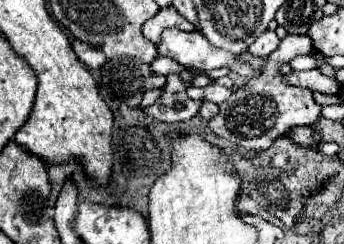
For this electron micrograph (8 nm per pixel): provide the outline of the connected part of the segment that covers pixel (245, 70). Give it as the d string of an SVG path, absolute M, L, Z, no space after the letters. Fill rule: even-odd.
M164 29L158 43L158 53L176 59L188 69L212 71L220 67L230 67L242 77L254 75L254 69L250 65L236 61L236 55L228 55L228 51L214 49L200 31L186 33L180 29Z

